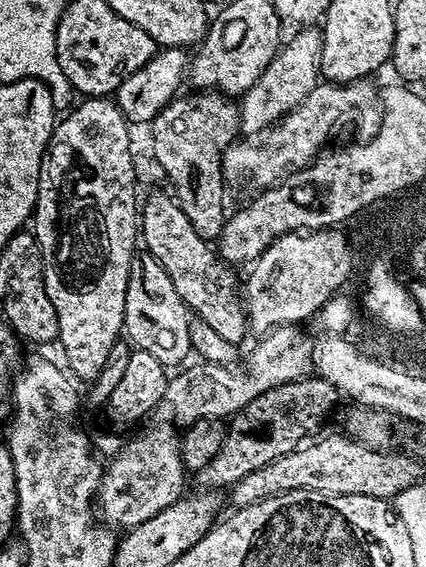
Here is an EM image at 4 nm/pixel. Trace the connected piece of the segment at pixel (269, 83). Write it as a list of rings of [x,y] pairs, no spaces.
[[[313,28],[298,32],[294,40],[283,43],[276,51],[274,60],[266,64],[266,72],[258,76],[254,85],[239,99],[240,128],[245,135],[259,134],[279,122],[289,110],[310,96],[310,92],[321,81],[320,53],[322,40],[320,30]]]

